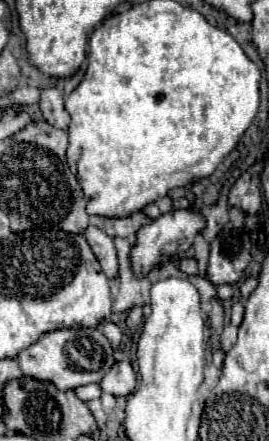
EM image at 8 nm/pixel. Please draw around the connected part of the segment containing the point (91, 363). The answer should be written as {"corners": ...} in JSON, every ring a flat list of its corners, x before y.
{"corners":[[60,328,60,330,44,332,34,344,20,350,16,360,24,376,52,382,58,390,70,390,90,382,100,382,100,378,104,378,104,374,114,364,112,354,114,350,108,338,98,328,92,328,92,330]]}

